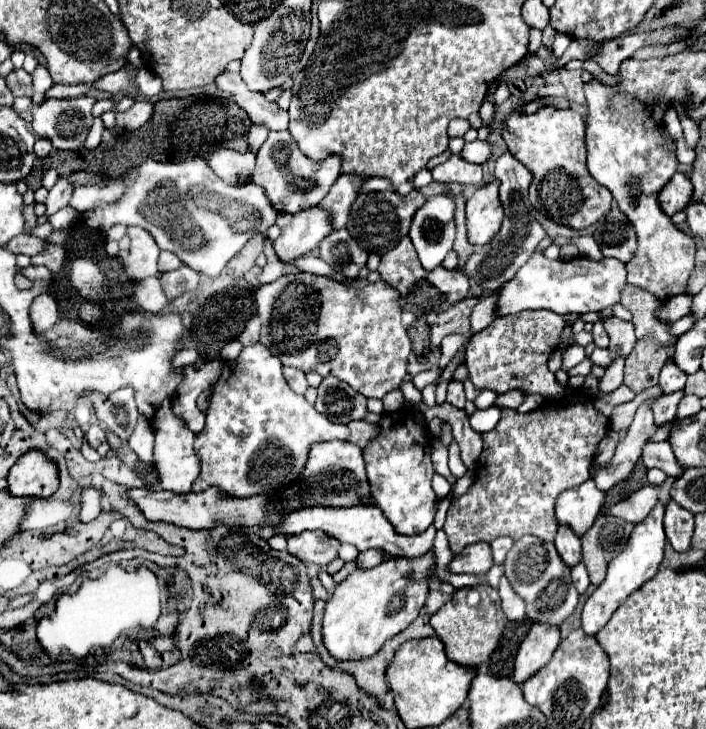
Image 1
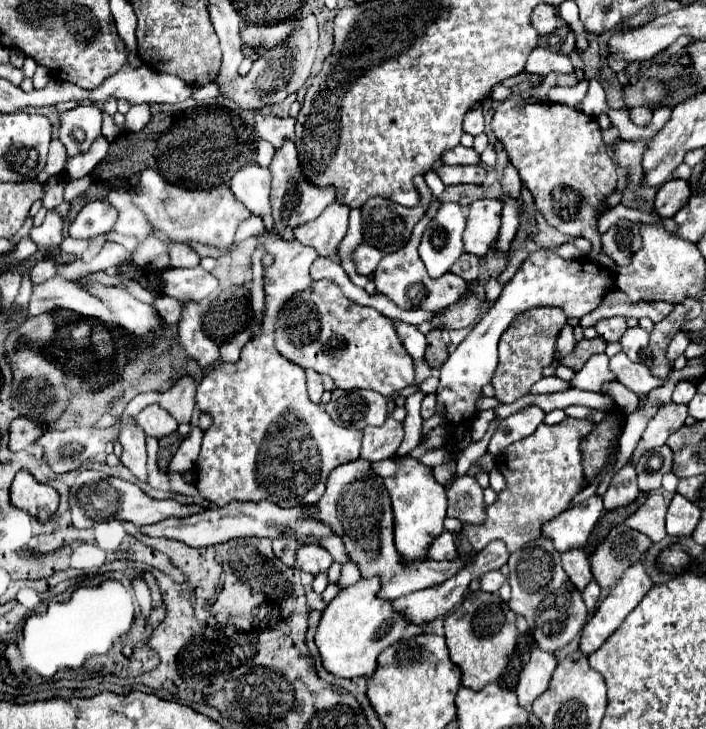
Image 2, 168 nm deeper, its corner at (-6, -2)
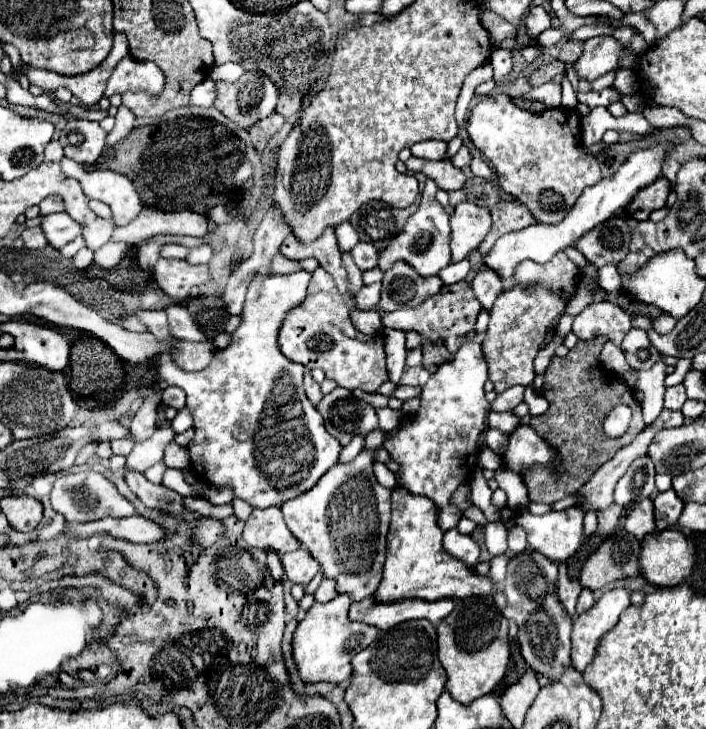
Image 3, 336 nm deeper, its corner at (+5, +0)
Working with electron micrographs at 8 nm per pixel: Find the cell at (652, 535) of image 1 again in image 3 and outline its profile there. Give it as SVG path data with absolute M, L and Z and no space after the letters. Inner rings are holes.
M606 591L596 605L578 615L572 627L572 667L580 673L594 661L600 639L618 623L620 613L630 605L630 591Z

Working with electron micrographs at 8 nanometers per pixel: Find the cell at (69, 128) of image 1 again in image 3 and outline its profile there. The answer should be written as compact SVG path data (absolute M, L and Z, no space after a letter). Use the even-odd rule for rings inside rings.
M74 119L66 125L66 143L64 155L82 163L82 165L96 165L98 157L106 149L108 133L96 121Z

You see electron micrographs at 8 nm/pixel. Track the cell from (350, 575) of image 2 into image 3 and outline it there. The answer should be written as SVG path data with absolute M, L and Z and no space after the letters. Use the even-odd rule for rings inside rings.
M322 579L320 587L314 593L314 599L320 601L320 603L326 603L326 601L332 601L336 595L338 595L336 585L332 585L332 581L328 581L328 579Z

